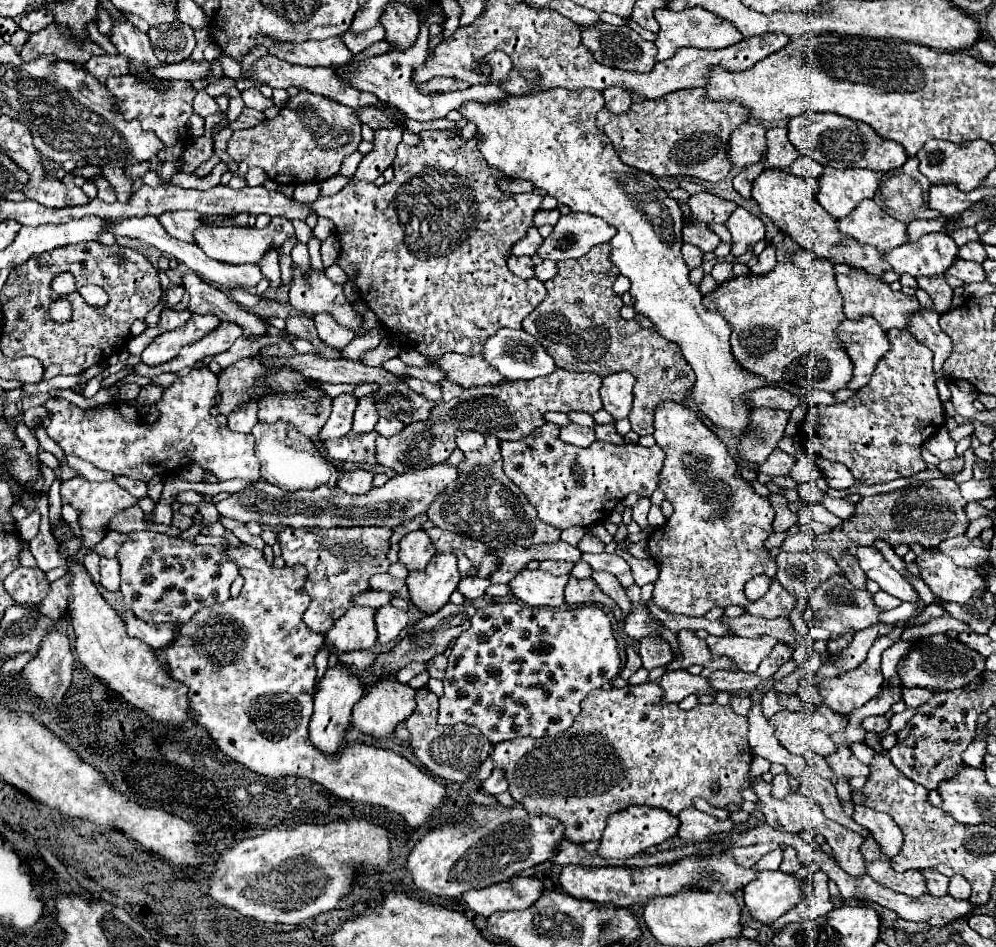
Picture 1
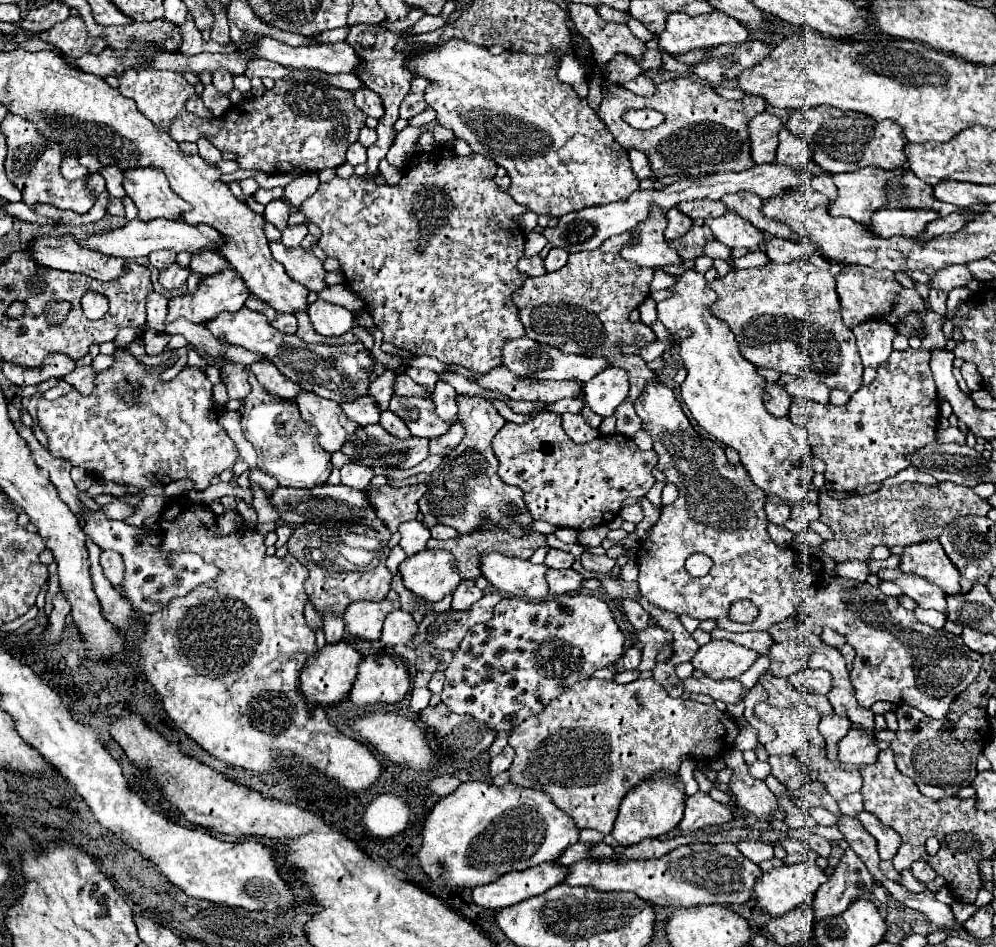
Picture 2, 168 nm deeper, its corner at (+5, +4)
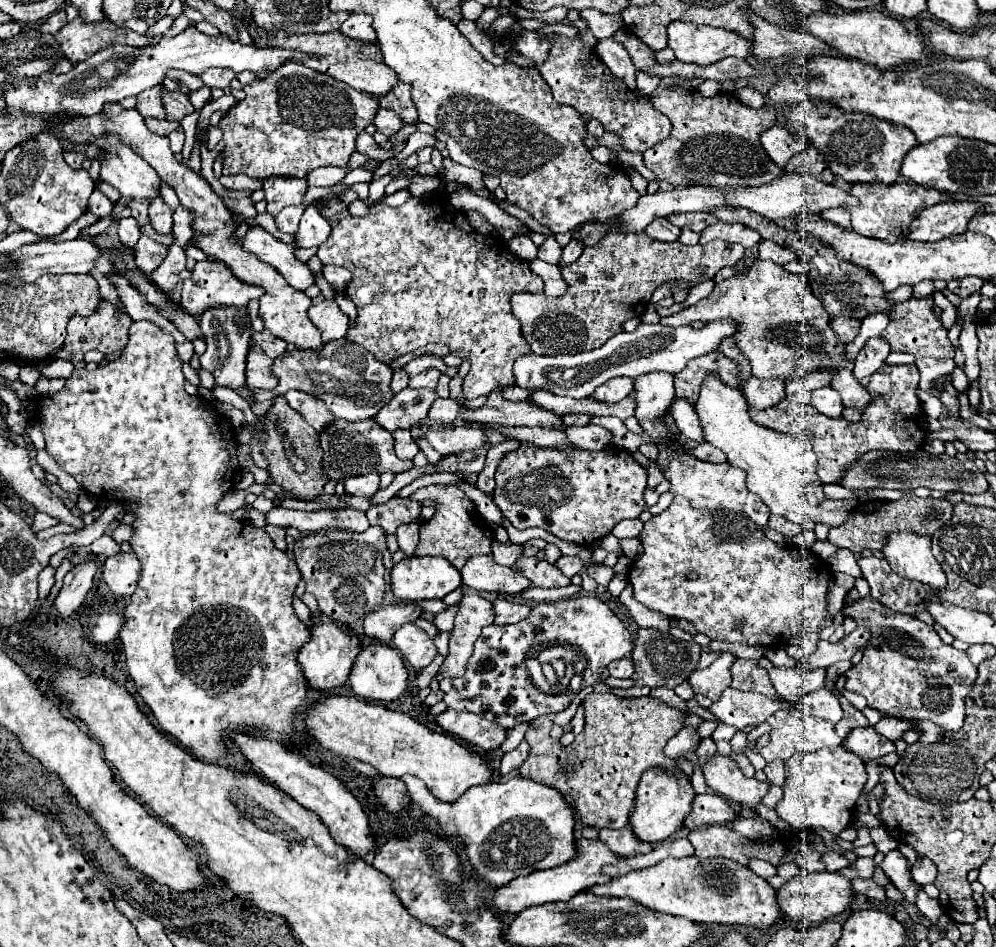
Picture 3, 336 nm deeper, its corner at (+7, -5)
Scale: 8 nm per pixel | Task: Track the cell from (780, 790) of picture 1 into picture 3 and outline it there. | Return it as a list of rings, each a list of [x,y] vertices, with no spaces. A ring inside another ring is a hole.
[[[774,760],[774,762],[766,764],[764,772],[766,772],[770,784],[784,786],[784,782],[786,782],[786,770],[784,770],[784,762],[782,760]]]

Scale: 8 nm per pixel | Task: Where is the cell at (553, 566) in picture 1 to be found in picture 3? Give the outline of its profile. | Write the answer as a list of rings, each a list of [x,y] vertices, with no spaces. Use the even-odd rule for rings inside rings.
[[[560,556],[558,558],[558,562],[556,562],[556,568],[564,574],[564,576],[568,576],[568,578],[572,578],[574,574],[578,574],[578,572],[582,572],[582,562],[580,562],[580,558],[576,558],[576,556]]]

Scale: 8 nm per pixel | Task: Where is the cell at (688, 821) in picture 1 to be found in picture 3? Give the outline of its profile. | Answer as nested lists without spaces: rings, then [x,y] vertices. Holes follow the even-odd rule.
[[[698,794],[692,802],[692,812],[684,820],[684,828],[694,830],[700,826],[728,826],[736,818],[734,810],[718,794]]]

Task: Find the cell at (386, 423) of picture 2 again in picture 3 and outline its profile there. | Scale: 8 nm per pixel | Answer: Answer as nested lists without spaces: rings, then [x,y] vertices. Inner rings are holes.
[[[394,430],[392,432],[392,438],[394,438],[394,450],[398,454],[398,458],[402,460],[412,460],[416,454],[418,454],[418,446],[416,442],[412,440],[410,436],[410,430]]]

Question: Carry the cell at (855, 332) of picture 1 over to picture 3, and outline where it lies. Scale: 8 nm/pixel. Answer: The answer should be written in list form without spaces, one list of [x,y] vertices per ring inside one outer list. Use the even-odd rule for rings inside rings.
[[[882,336],[870,338],[870,340],[864,344],[864,348],[858,352],[858,356],[856,356],[854,376],[856,376],[858,380],[860,380],[860,378],[866,378],[866,376],[872,376],[880,366],[884,366],[888,354],[890,354],[890,344],[888,344],[888,340],[884,340]]]

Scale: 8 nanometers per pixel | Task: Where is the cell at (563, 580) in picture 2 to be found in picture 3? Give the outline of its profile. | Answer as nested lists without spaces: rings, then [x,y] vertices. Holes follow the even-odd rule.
[[[520,556],[516,562],[516,570],[526,576],[534,586],[540,588],[558,588],[558,586],[568,586],[570,578],[560,574],[554,564],[540,562],[536,556]]]

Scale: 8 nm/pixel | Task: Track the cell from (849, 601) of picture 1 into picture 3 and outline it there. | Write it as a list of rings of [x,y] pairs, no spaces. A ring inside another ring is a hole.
[[[870,596],[850,602],[850,604],[844,604],[842,614],[852,616],[852,620],[858,626],[872,628],[870,630],[872,638],[864,646],[862,660],[858,662],[858,666],[854,666],[846,672],[846,678],[848,678],[846,686],[844,686],[846,690],[862,694],[868,700],[870,708],[882,710],[890,716],[898,716],[898,718],[906,718],[906,720],[930,720],[948,732],[956,732],[962,728],[964,698],[970,692],[970,688],[978,676],[976,666],[968,660],[966,652],[944,644],[932,626],[916,620],[914,616],[894,612],[894,610],[882,606],[880,602],[872,600]]]

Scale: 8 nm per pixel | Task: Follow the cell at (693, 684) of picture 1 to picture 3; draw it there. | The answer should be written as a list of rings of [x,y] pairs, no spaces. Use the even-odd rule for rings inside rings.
[[[726,688],[720,696],[718,702],[710,706],[712,714],[720,720],[726,722],[734,728],[744,728],[744,726],[758,726],[762,724],[770,714],[774,714],[780,708],[790,708],[790,702],[778,702],[770,700],[764,694],[756,692],[742,692],[734,688]]]

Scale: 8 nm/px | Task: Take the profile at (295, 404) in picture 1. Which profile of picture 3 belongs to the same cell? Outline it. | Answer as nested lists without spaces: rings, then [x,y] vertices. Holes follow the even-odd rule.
[[[258,346],[250,348],[250,354],[246,358],[246,384],[250,388],[262,388],[262,390],[274,390],[278,386],[278,378],[270,372],[270,364],[266,364],[268,358]]]

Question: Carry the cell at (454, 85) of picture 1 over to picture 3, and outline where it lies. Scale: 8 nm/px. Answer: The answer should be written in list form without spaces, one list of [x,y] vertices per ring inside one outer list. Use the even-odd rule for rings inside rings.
[[[400,82],[396,88],[392,88],[392,92],[388,92],[382,98],[378,98],[378,102],[380,102],[382,108],[394,110],[402,118],[404,126],[410,126],[410,122],[418,120],[418,112],[416,112],[416,106],[412,102],[410,86],[408,84]]]

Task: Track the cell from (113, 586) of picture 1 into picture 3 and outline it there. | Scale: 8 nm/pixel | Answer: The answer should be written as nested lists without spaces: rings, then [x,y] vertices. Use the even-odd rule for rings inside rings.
[[[134,552],[108,556],[104,562],[104,582],[116,596],[130,596],[136,590],[136,578],[140,572],[140,562]]]

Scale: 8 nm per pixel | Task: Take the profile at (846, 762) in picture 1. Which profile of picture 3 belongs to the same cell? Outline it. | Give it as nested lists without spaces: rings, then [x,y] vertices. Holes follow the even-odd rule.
[[[872,726],[852,730],[846,736],[846,740],[842,742],[842,746],[862,760],[876,760],[876,758],[882,758],[884,754],[896,750],[896,746],[888,738],[876,734],[876,730]]]

